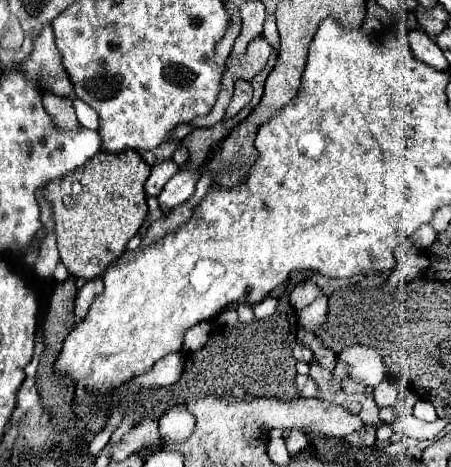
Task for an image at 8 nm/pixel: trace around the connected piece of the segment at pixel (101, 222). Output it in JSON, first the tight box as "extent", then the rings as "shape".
{"extent":[44,150,150,282],"shape":[[[136,150],[120,154],[98,152],[84,166],[46,186],[44,196],[54,206],[60,262],[68,268],[70,276],[86,282],[100,278],[124,254],[128,240],[140,230],[148,212],[144,194],[148,172],[150,166]]]}

